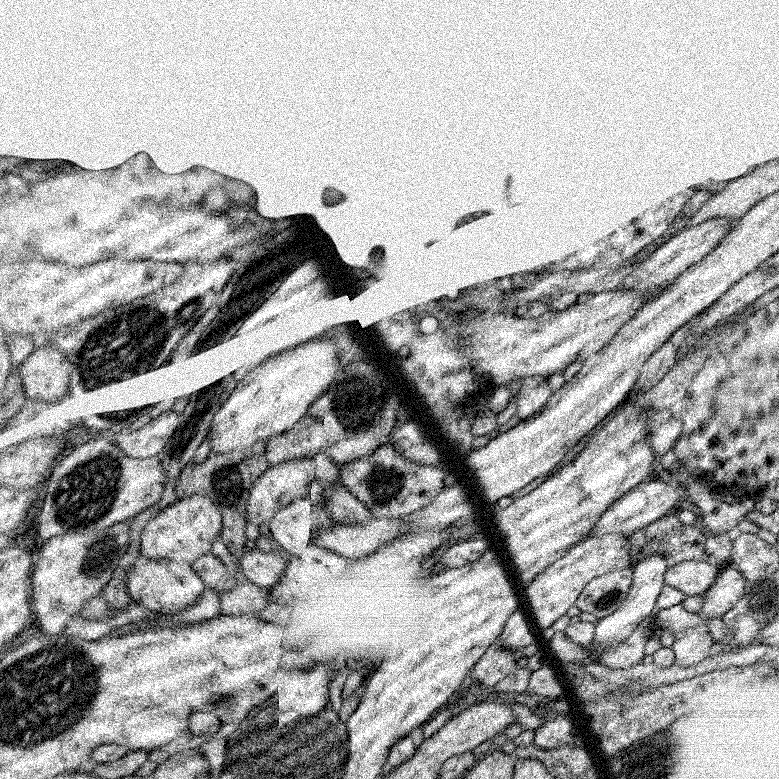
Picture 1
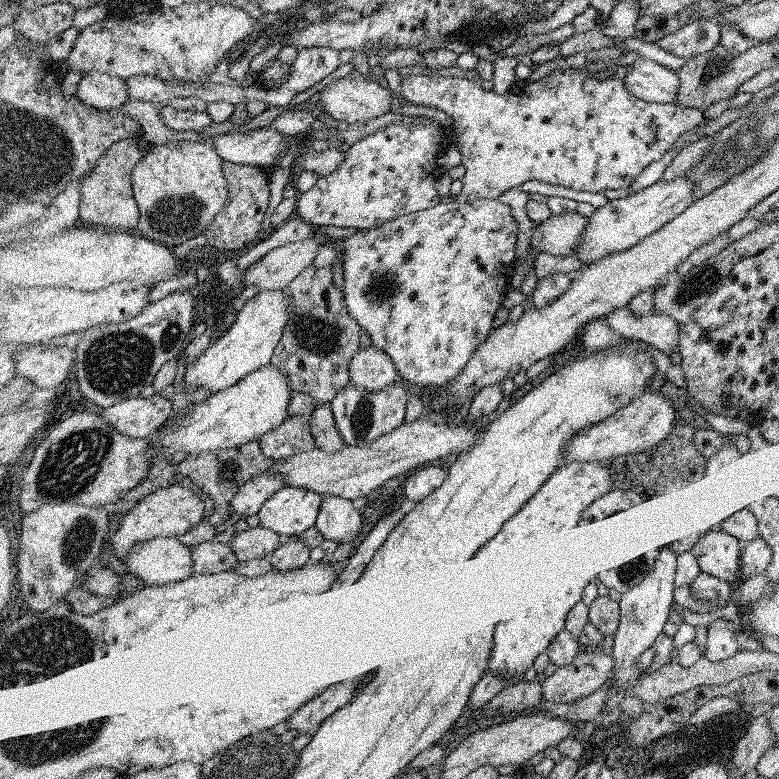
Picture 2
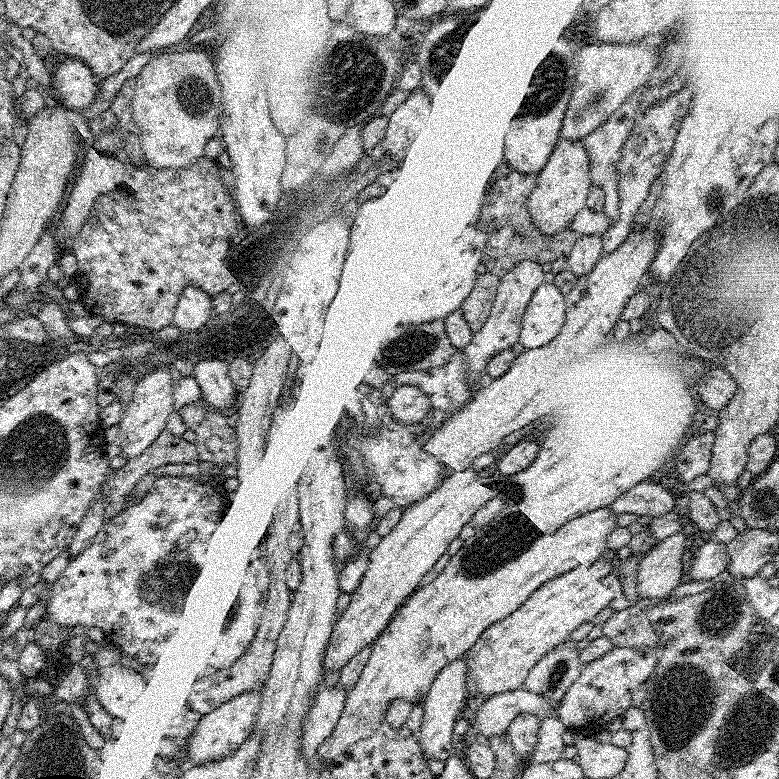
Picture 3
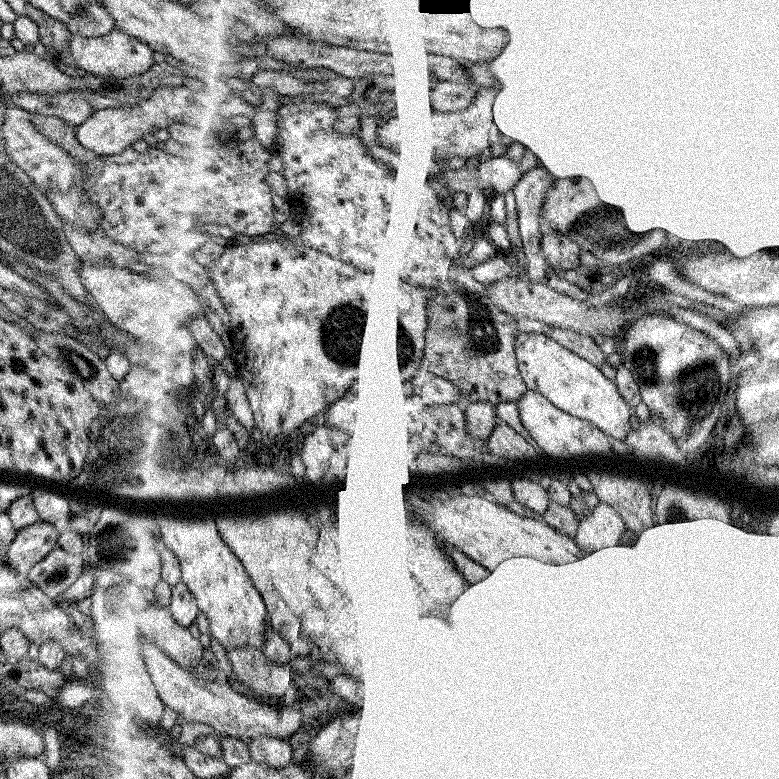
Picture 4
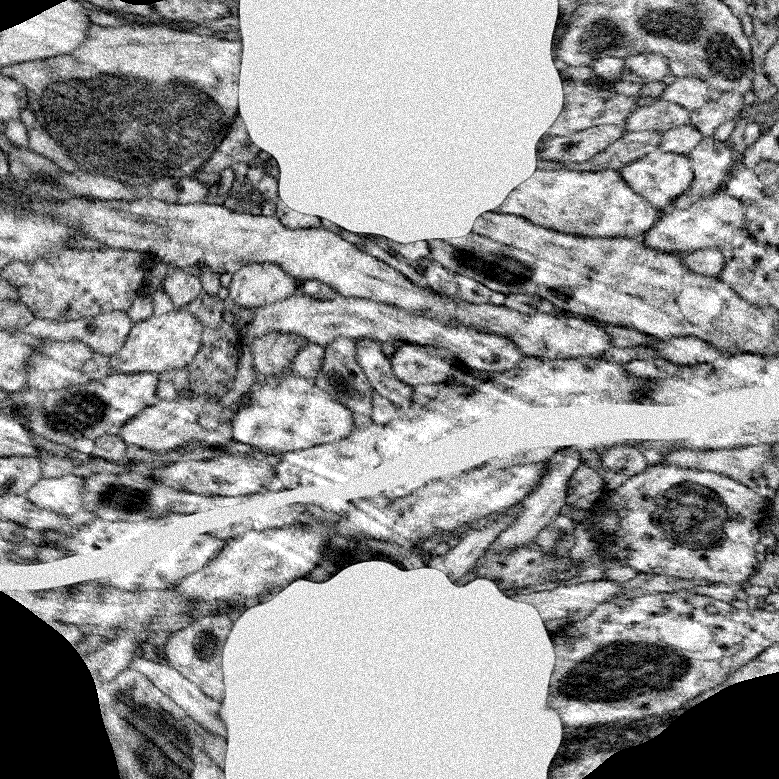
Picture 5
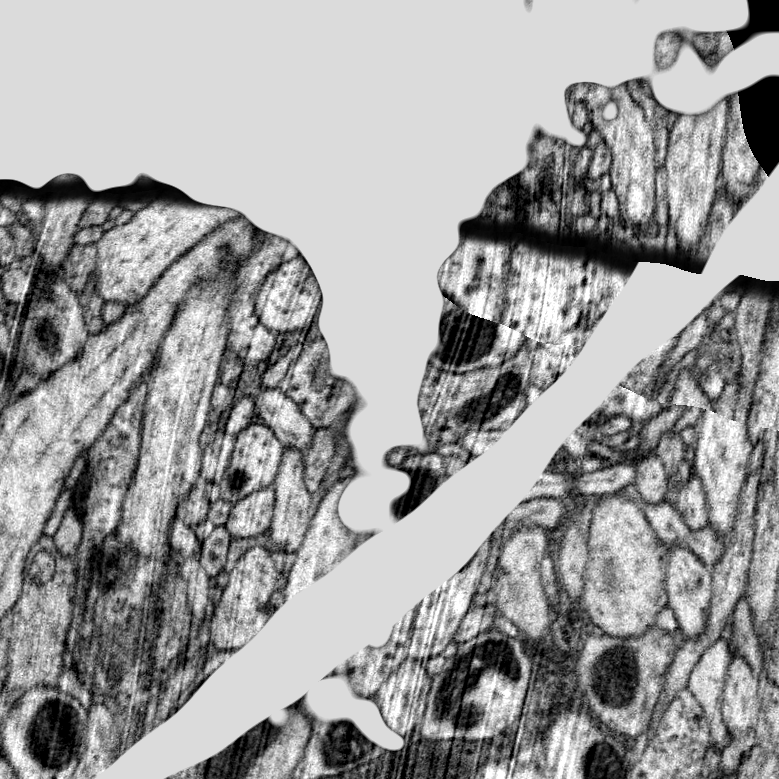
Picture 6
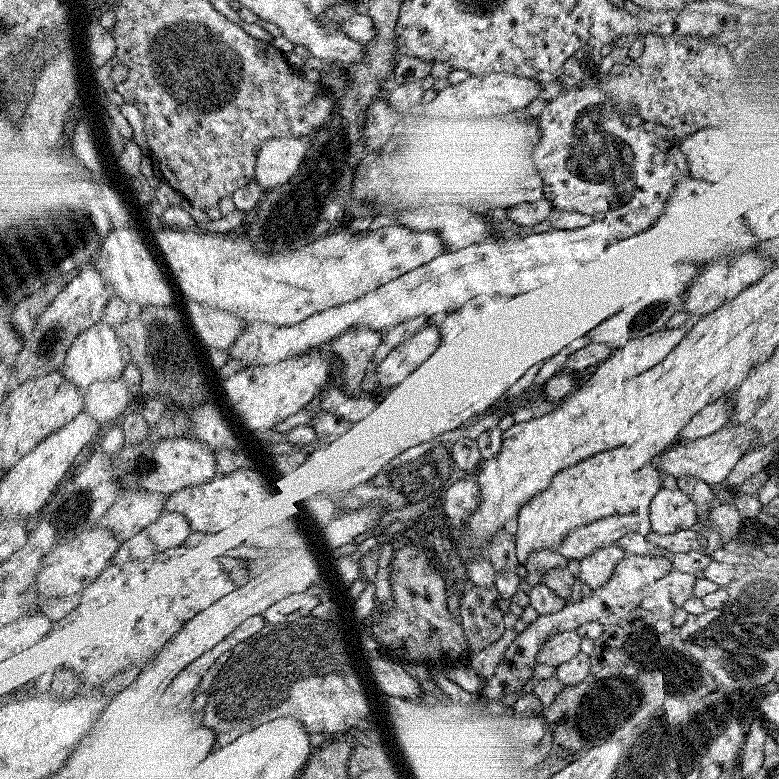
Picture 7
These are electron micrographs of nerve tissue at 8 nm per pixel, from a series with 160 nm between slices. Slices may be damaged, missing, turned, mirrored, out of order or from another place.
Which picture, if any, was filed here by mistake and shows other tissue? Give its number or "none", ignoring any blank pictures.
none

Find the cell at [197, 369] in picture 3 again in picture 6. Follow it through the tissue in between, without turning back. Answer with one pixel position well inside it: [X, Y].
[651, 485]

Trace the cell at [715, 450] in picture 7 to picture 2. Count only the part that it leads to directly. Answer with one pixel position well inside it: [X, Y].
[647, 419]

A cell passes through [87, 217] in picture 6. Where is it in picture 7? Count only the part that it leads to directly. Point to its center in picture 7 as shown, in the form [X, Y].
[560, 649]

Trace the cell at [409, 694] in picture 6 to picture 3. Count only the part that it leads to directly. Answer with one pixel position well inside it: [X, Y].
[411, 124]

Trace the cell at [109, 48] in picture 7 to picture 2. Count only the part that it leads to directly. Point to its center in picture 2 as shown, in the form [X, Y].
[99, 91]

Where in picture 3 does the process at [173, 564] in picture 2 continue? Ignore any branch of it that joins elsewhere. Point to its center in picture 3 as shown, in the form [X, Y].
[605, 144]

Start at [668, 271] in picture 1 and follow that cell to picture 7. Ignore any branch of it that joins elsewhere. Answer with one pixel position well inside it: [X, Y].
[777, 208]

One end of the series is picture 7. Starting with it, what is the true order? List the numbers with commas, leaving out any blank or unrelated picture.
7, 5, 3, 1, 2, 4, 6

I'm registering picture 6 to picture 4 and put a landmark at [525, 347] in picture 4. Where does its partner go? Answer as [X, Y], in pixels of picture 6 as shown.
[441, 459]

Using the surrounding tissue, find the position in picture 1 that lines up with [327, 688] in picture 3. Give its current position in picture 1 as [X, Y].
[664, 336]

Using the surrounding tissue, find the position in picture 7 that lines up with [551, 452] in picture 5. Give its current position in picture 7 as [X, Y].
[499, 247]

